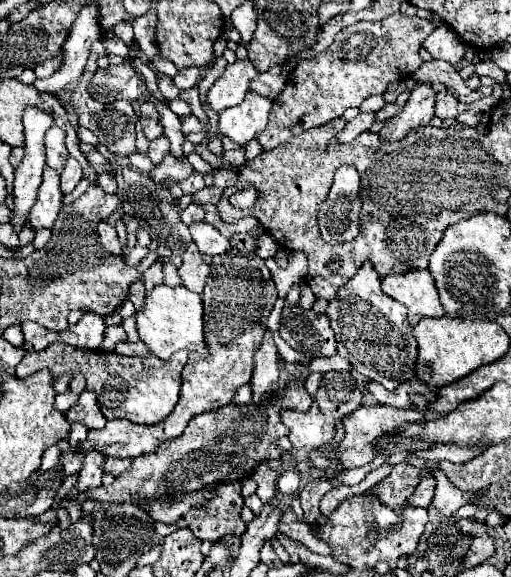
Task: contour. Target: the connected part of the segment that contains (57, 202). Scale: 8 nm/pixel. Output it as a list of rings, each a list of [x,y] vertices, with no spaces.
[[[49,167],[45,169],[43,175],[45,177],[39,187],[37,201],[29,215],[29,223],[33,229],[51,229],[57,219],[57,213],[61,209],[61,199],[63,199],[63,193],[59,189],[59,175],[53,173]]]

